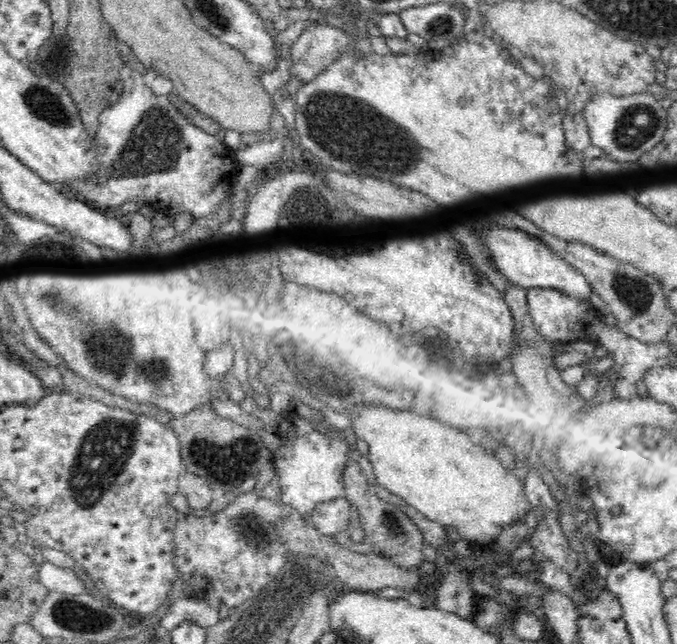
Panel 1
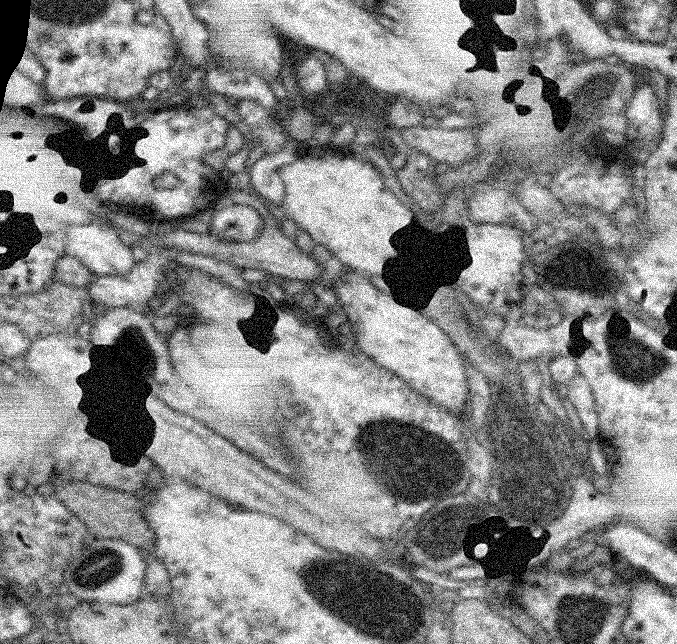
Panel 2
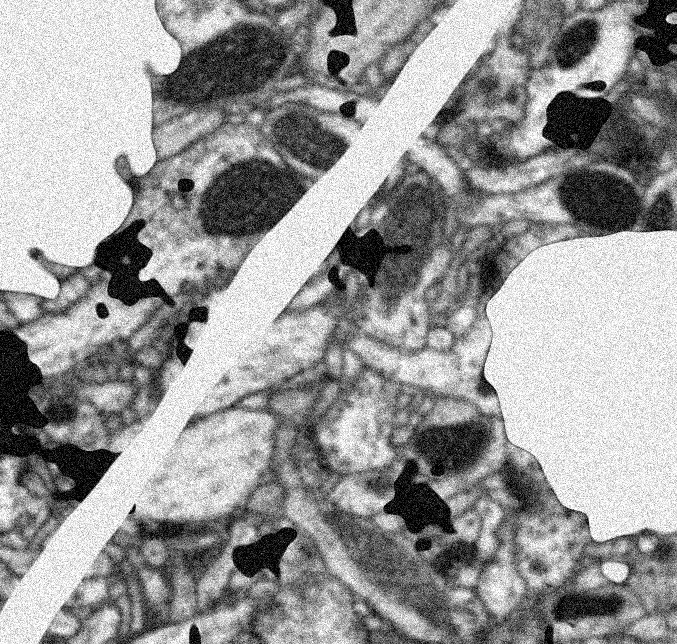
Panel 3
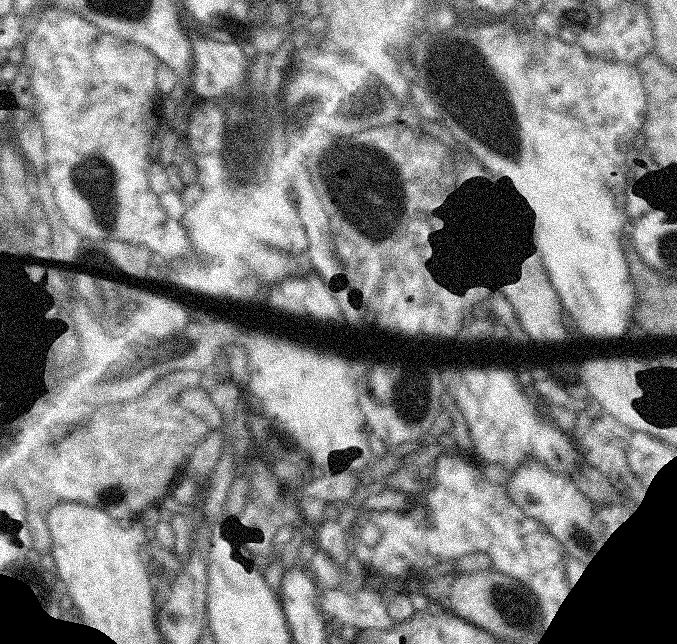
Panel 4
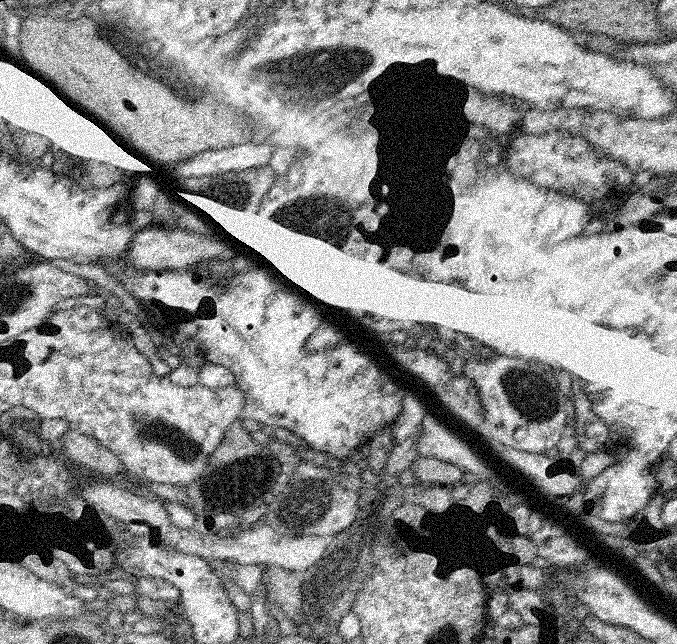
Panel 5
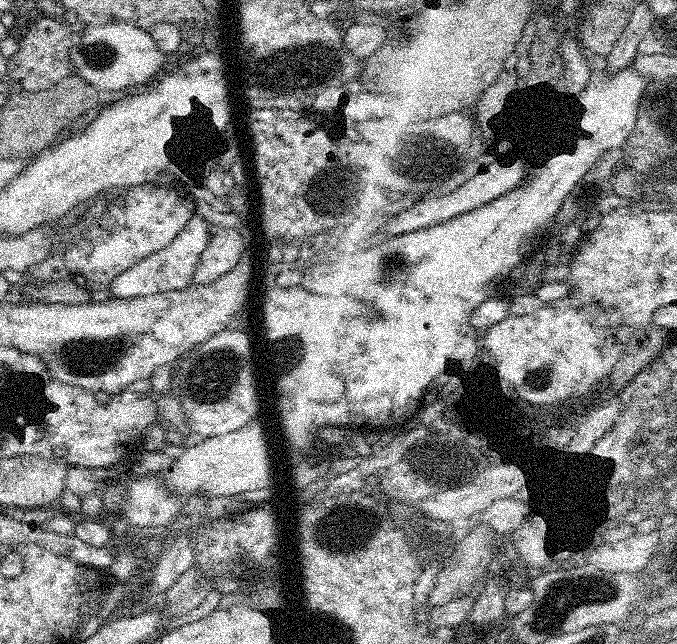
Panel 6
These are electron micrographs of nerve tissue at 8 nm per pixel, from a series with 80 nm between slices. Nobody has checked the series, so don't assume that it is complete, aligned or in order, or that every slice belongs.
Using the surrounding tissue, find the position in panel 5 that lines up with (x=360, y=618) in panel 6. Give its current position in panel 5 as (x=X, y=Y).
(x=416, y=634)

